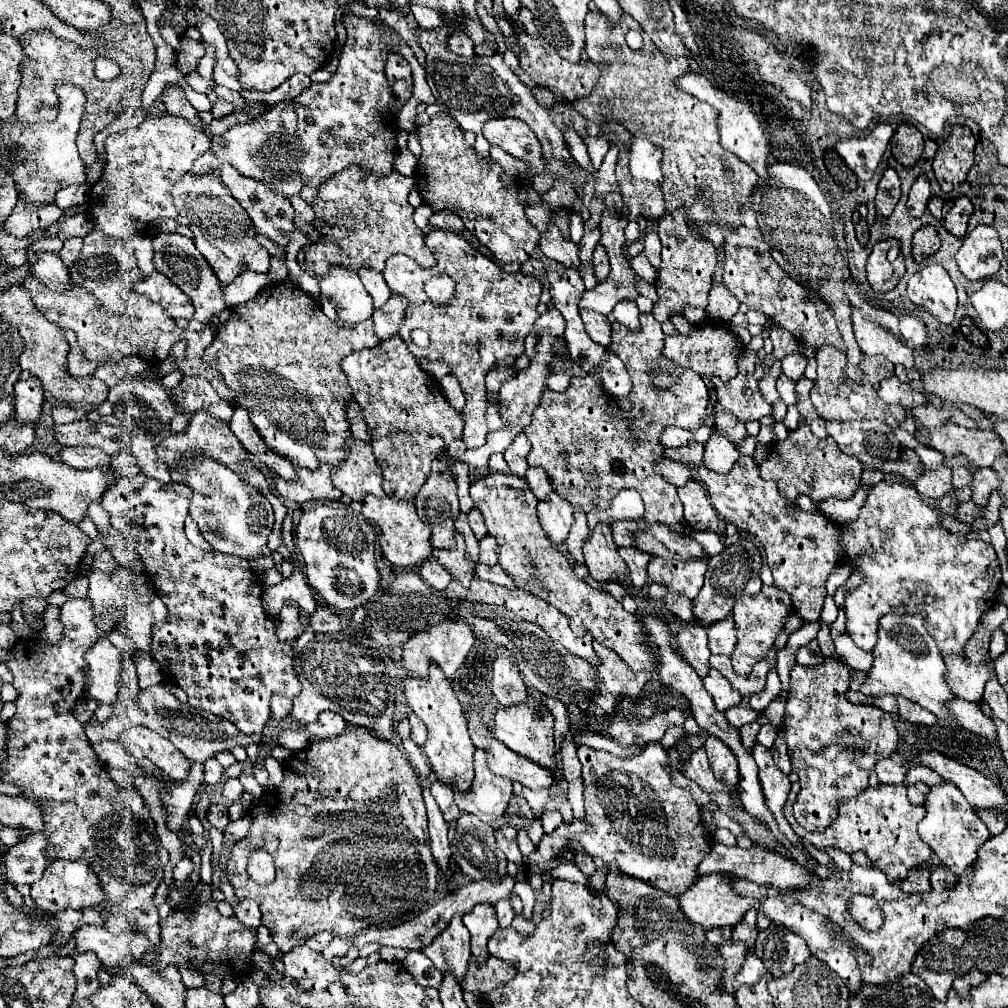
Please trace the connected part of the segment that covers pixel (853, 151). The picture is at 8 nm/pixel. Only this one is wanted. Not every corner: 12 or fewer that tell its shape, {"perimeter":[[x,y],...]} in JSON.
{"perimeter":[[880,122],[868,136],[836,150],[860,180],[870,180],[894,128]]}

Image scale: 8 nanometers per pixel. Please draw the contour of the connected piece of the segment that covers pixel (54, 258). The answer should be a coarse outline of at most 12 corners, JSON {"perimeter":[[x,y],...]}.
{"perimeter":[[38,252],[30,274],[50,290],[70,284],[68,268],[54,252]]}

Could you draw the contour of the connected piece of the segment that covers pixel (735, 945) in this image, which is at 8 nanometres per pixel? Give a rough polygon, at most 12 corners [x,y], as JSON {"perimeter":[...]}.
{"perimeter":[[738,940],[720,946],[724,956],[724,986],[736,990],[734,976],[748,948]]}

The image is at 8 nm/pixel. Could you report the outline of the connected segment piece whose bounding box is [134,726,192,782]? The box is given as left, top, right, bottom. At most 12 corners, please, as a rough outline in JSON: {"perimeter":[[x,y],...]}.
{"perimeter":[[134,726],[134,744],[154,766],[186,782],[192,762],[168,738]]}

